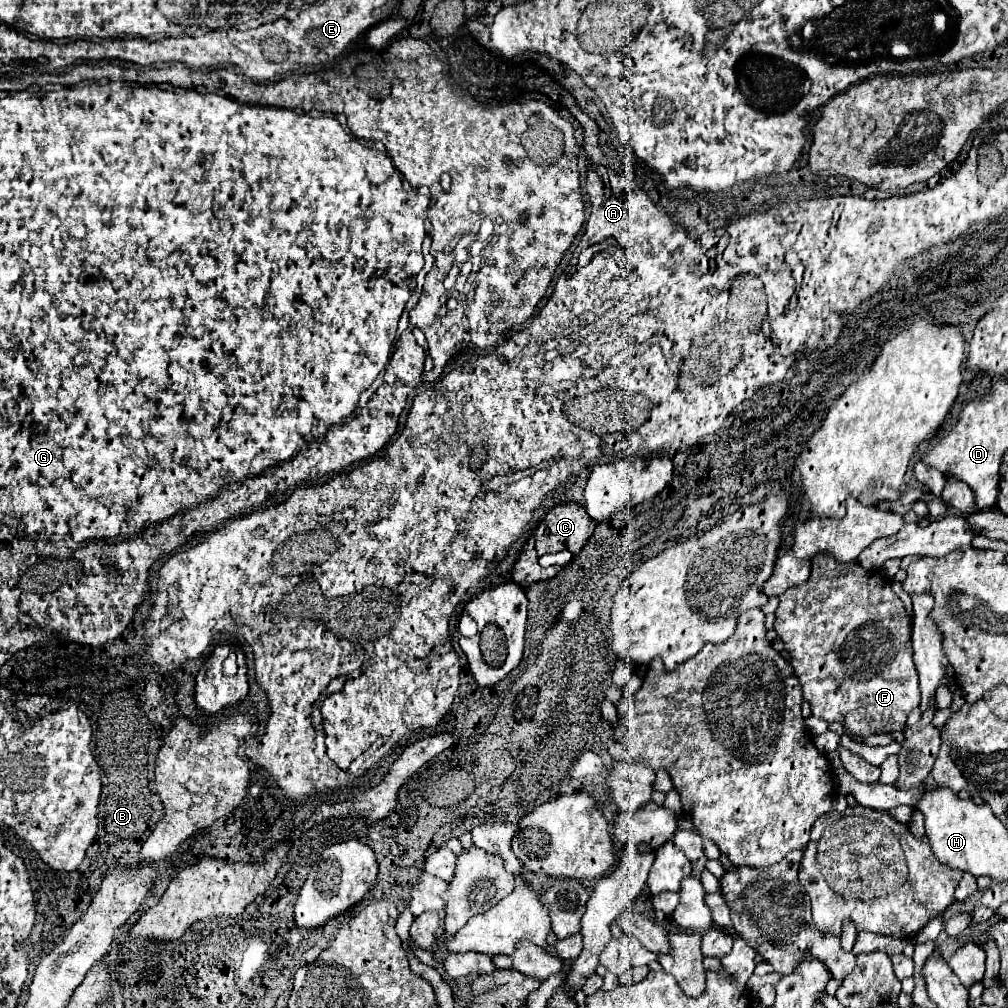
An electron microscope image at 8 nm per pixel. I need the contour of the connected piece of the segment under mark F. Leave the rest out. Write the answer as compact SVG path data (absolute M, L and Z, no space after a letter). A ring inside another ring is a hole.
M816 553L812 557L812 573L810 579L804 585L786 589L780 597L780 605L776 609L776 623L774 623L774 631L780 635L780 639L786 645L786 651L790 653L790 665L794 667L800 683L802 683L802 693L804 699L810 701L812 705L812 715L814 717L822 717L828 723L842 723L844 729L860 735L860 737L868 737L878 733L892 733L892 729L904 729L908 713L920 705L920 687L918 687L918 671L916 665L912 661L912 645L910 645L910 637L912 637L912 621L910 615L906 613L906 607L902 603L900 597L896 597L896 593L892 591L892 581L886 575L880 575L880 571L870 571L864 569L858 561L850 561L850 563L838 563L832 555L824 555L824 553Z

